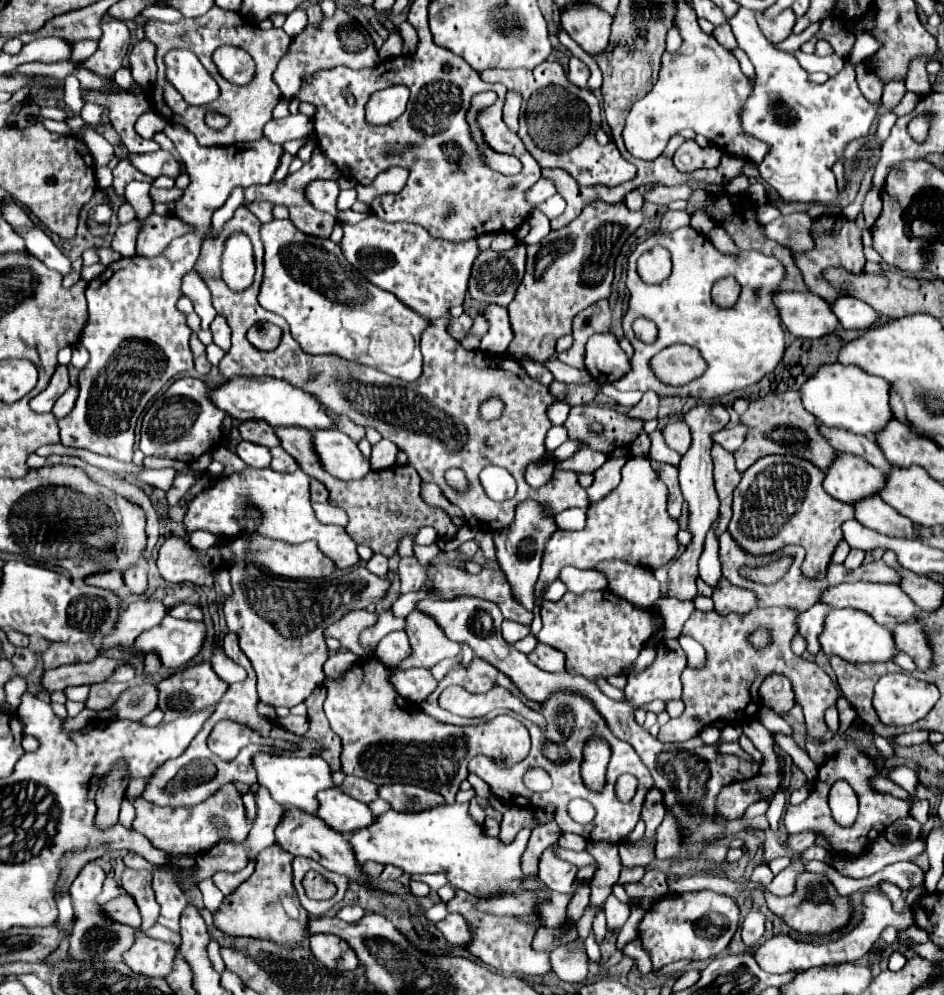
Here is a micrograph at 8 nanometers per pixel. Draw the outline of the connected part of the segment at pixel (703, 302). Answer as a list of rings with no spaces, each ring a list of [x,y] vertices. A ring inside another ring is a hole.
[[[681,227],[677,231],[661,231],[651,235],[649,239],[645,239],[641,245],[637,245],[637,249],[631,253],[629,257],[629,271],[627,271],[627,287],[631,291],[631,299],[629,299],[629,311],[623,317],[623,329],[629,333],[629,343],[635,349],[635,355],[631,359],[631,371],[635,375],[643,377],[643,389],[655,389],[659,395],[679,395],[679,397],[695,397],[695,399],[703,399],[703,401],[711,401],[711,399],[719,399],[723,395],[729,395],[733,391],[741,391],[749,385],[759,383],[765,375],[773,373],[777,369],[777,365],[781,363],[783,355],[785,355],[785,331],[781,325],[781,319],[777,315],[777,305],[773,303],[773,295],[777,291],[777,287],[781,285],[781,281],[785,279],[785,267],[779,259],[775,257],[765,257],[759,251],[739,251],[737,255],[725,255],[721,251],[717,251],[713,247],[713,243],[699,231],[695,231],[693,227]],[[653,245],[663,245],[669,253],[671,253],[671,261],[673,261],[673,271],[671,275],[661,283],[661,285],[645,285],[641,281],[641,277],[637,275],[637,259],[643,251],[647,251]],[[733,275],[739,285],[741,285],[741,297],[735,303],[735,307],[731,309],[721,309],[711,301],[711,287],[717,279]],[[637,317],[647,317],[653,319],[659,327],[659,339],[655,343],[643,343],[635,337],[631,323]],[[671,343],[687,343],[691,347],[697,347],[703,355],[703,359],[709,363],[709,369],[705,371],[703,377],[695,379],[693,383],[681,385],[681,387],[669,387],[665,383],[661,383],[651,367],[649,361],[651,357],[655,357],[661,349],[669,347]]]

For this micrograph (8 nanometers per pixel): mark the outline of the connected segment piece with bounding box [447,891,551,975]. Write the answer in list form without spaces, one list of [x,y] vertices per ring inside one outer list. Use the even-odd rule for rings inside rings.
[[[457,891],[455,897],[447,903],[449,911],[459,911],[465,915],[469,925],[473,927],[473,943],[467,947],[471,955],[475,955],[479,961],[483,961],[487,967],[513,975],[513,973],[523,973],[523,975],[547,975],[551,971],[549,965],[549,953],[537,953],[531,949],[531,939],[535,935],[535,929],[525,925],[517,917],[497,917],[489,913],[481,913],[475,909],[475,903],[479,899],[475,895],[469,895],[465,891]]]

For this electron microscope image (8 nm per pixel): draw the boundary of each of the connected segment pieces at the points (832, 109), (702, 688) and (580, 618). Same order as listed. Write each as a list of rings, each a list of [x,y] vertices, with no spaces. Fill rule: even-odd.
[[[739,7],[733,19],[729,19],[729,25],[739,47],[749,55],[755,67],[755,85],[741,109],[741,127],[745,133],[769,143],[769,151],[759,165],[761,179],[769,183],[783,201],[835,201],[839,191],[831,167],[843,159],[849,141],[863,137],[871,129],[873,119],[883,105],[883,101],[869,103],[857,89],[855,81],[855,65],[875,53],[879,43],[869,35],[859,35],[845,67],[827,83],[819,85],[809,81],[807,71],[799,65],[793,53],[779,51],[765,39],[757,27],[753,11]]]
[[[757,607],[747,617],[739,617],[737,613],[719,615],[717,611],[693,611],[683,627],[683,633],[693,637],[705,647],[707,661],[701,669],[689,669],[689,673],[683,675],[681,701],[685,703],[685,711],[677,719],[671,719],[667,725],[663,725],[657,739],[663,743],[685,741],[699,735],[707,725],[715,721],[745,723],[753,719],[761,707],[761,701],[757,689],[753,689],[753,699],[751,699],[751,685],[755,685],[759,679],[771,673],[781,673],[791,679],[795,701],[797,705],[801,705],[805,721],[809,725],[807,735],[813,739],[823,739],[827,733],[823,713],[827,707],[831,707],[837,701],[839,693],[833,687],[829,675],[817,663],[801,659],[791,651],[791,639],[797,635],[797,615],[799,611],[793,611],[789,607],[769,607],[769,609]],[[757,627],[771,627],[773,641],[765,649],[749,647],[747,637]]]
[[[567,591],[559,601],[543,601],[543,629],[537,633],[541,643],[547,643],[567,655],[567,671],[585,675],[589,681],[603,675],[627,671],[639,657],[645,643],[653,637],[655,624],[661,616],[644,608],[633,607],[625,599],[617,599],[611,591],[585,591],[581,595]]]

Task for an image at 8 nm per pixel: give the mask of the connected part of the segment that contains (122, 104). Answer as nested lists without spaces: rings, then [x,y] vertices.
[[[83,91],[81,93],[83,103],[97,103],[101,105],[115,131],[119,133],[123,145],[129,149],[129,153],[149,153],[149,151],[157,151],[159,145],[155,141],[147,141],[143,139],[135,129],[135,121],[139,119],[141,113],[145,113],[151,103],[147,99],[147,95],[139,93],[101,93],[101,91]]]

